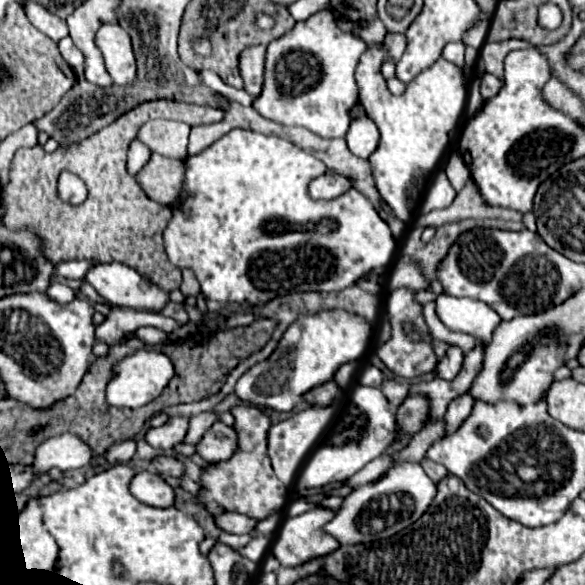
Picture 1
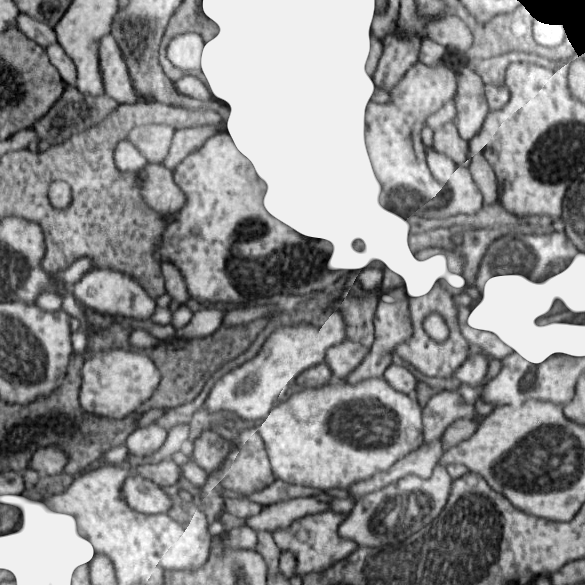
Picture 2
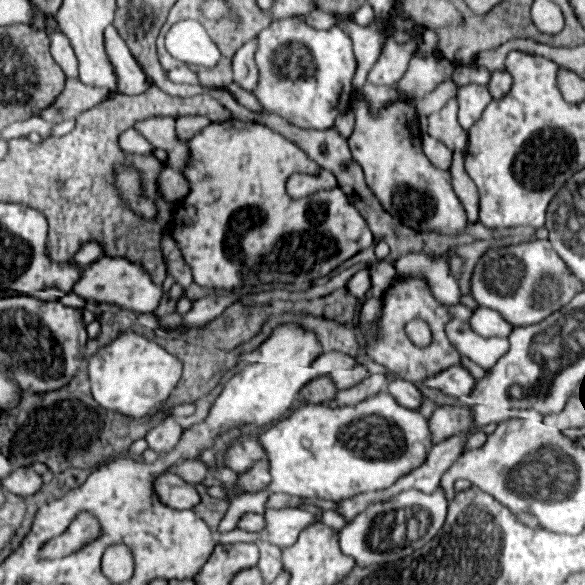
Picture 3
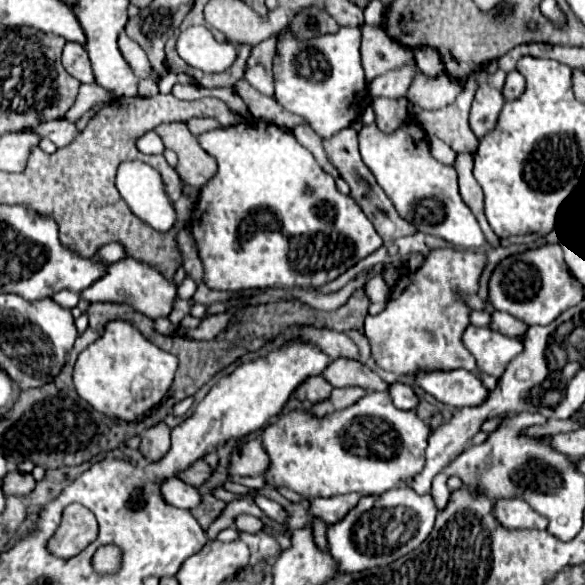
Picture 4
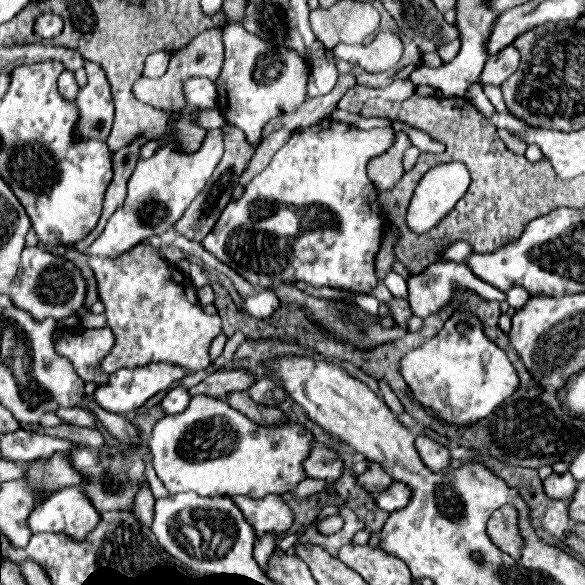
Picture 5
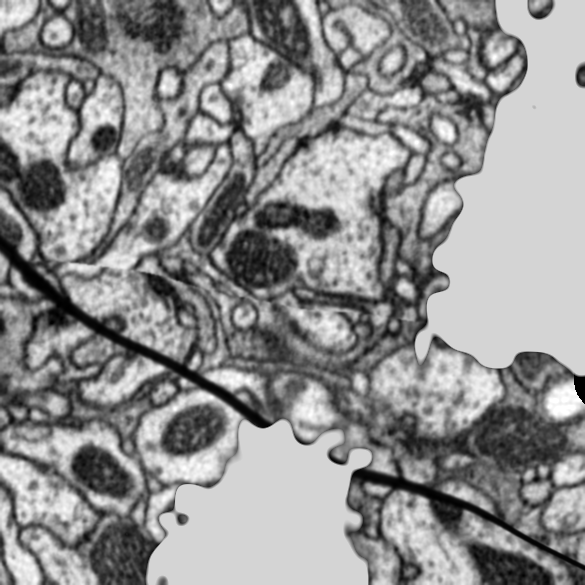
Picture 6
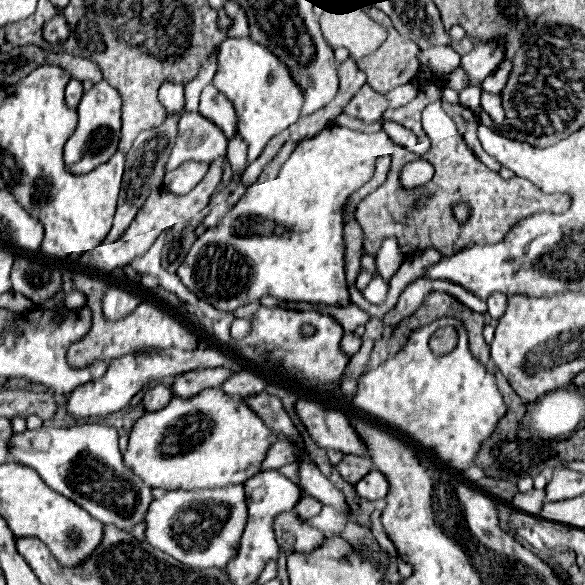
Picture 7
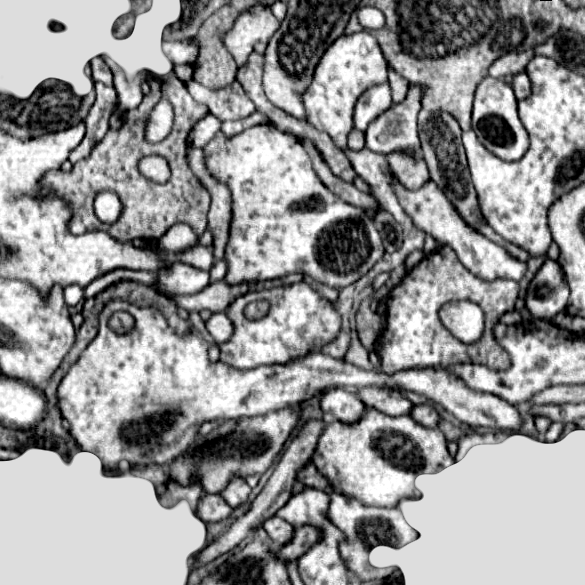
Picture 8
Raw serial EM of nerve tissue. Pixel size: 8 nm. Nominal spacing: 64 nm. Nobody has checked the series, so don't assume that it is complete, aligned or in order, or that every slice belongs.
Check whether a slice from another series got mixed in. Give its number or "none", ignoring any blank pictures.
none

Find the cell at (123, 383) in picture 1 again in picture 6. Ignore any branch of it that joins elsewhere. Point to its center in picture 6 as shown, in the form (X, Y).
(450, 389)

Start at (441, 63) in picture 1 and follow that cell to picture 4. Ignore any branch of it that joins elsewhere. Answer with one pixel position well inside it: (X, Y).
(425, 192)

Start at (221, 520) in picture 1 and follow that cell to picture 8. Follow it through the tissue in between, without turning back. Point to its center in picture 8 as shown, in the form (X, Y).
(280, 531)

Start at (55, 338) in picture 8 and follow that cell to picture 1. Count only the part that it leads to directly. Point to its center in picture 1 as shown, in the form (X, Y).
(41, 350)

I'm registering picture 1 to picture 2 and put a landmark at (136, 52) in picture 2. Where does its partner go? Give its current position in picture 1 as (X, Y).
(151, 47)

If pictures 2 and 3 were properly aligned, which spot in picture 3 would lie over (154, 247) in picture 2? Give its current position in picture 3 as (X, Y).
(153, 236)

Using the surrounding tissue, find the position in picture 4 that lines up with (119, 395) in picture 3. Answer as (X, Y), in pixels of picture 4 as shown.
(110, 393)

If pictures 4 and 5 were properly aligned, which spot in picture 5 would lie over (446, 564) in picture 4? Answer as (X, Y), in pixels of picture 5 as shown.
(138, 564)

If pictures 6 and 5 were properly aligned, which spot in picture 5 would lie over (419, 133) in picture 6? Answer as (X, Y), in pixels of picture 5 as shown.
(408, 127)

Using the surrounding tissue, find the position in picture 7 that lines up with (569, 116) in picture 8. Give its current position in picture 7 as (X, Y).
(23, 126)

